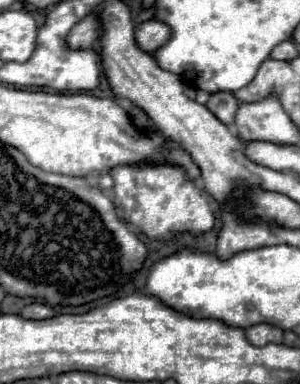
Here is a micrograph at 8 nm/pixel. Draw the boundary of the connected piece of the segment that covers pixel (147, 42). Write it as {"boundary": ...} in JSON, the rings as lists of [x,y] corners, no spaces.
{"boundary":[[[150,19],[136,27],[138,47],[148,53],[154,53],[156,49],[160,49],[164,43],[170,41],[170,37],[172,37],[172,29],[160,19]]]}

